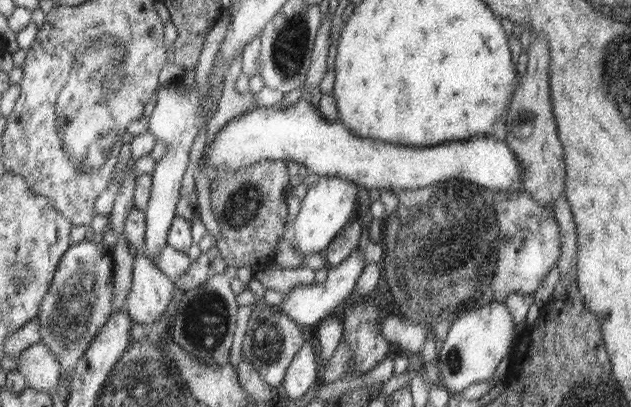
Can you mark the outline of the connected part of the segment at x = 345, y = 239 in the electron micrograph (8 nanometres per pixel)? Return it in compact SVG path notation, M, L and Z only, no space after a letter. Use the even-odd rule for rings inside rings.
M355 217L355 222L346 227L327 247L327 250L324 250L321 255L324 268L335 268L347 260L347 257L359 246L361 234L363 234L361 217Z

